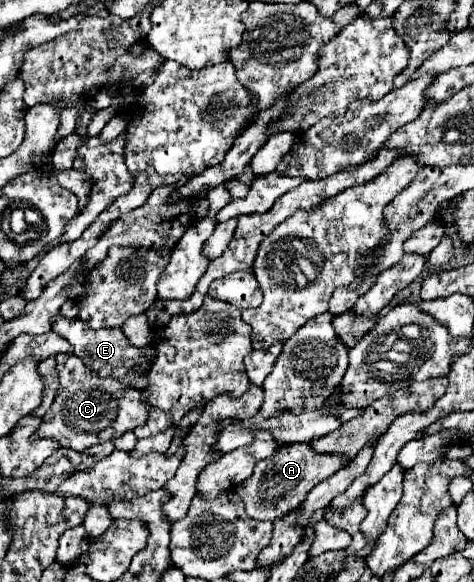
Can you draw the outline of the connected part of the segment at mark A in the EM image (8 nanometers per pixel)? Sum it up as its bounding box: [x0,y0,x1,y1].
[236,444,342,522]

